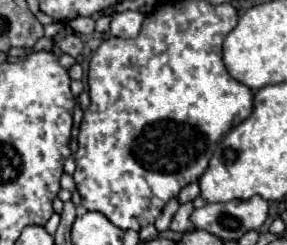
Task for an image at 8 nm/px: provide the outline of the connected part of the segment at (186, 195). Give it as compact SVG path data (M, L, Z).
M194 182L194 184L188 184L188 186L182 188L182 192L180 192L180 196L178 196L178 202L180 202L180 204L186 204L186 202L192 202L196 196L200 196L200 188L198 188L198 184Z

